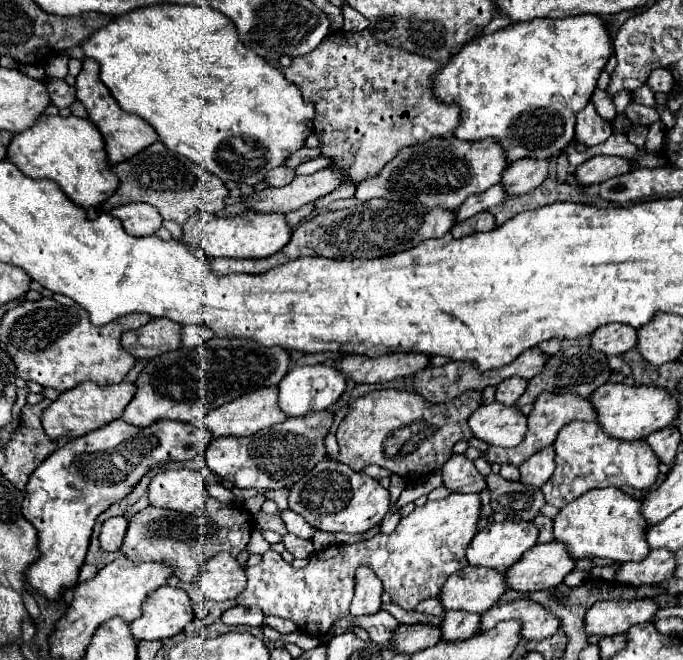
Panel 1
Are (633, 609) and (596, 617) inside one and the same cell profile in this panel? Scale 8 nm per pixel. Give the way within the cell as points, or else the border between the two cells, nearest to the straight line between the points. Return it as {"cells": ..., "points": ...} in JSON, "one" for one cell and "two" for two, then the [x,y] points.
{"cells":"one","points":[[614,612]]}

